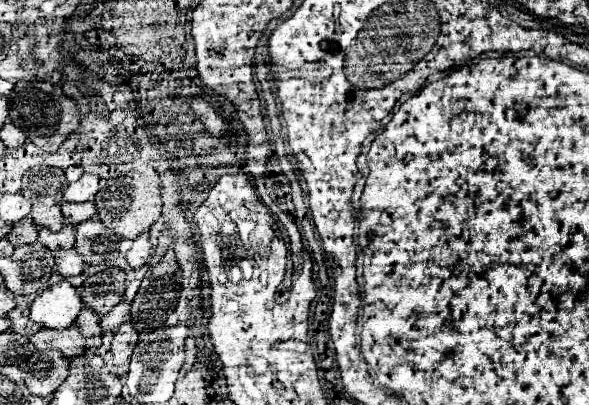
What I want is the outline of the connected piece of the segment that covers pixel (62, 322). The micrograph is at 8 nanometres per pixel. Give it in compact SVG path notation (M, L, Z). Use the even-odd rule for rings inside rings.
M60 281L34 299L30 305L30 319L42 323L46 329L68 329L82 307L84 303L76 287L68 281Z

